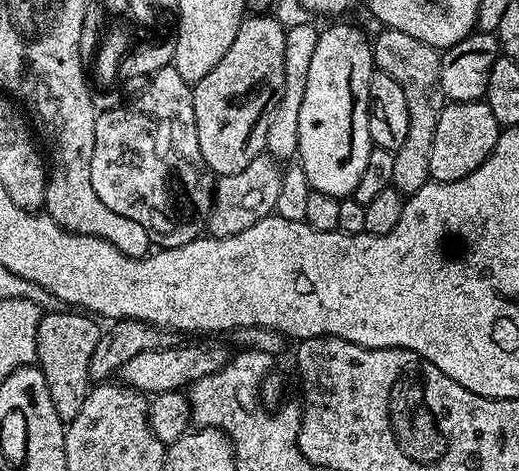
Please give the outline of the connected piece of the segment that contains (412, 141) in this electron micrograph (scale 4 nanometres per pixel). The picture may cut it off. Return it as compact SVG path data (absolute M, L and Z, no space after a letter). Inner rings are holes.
M386 28L378 37L373 37L372 51L375 69L396 78L408 102L408 138L404 138L404 146L393 152L392 186L401 196L409 198L432 180L432 138L436 138L436 122L440 122L440 114L448 103L440 86L442 57L439 49L428 46L428 42L420 42L420 38L412 38L412 34L395 28Z

